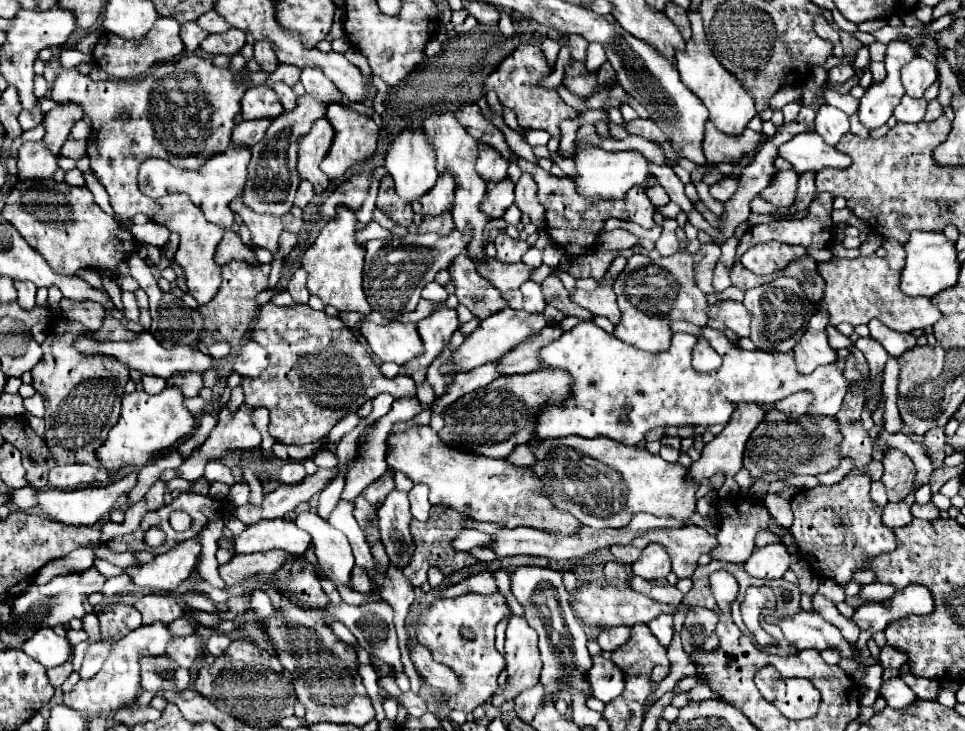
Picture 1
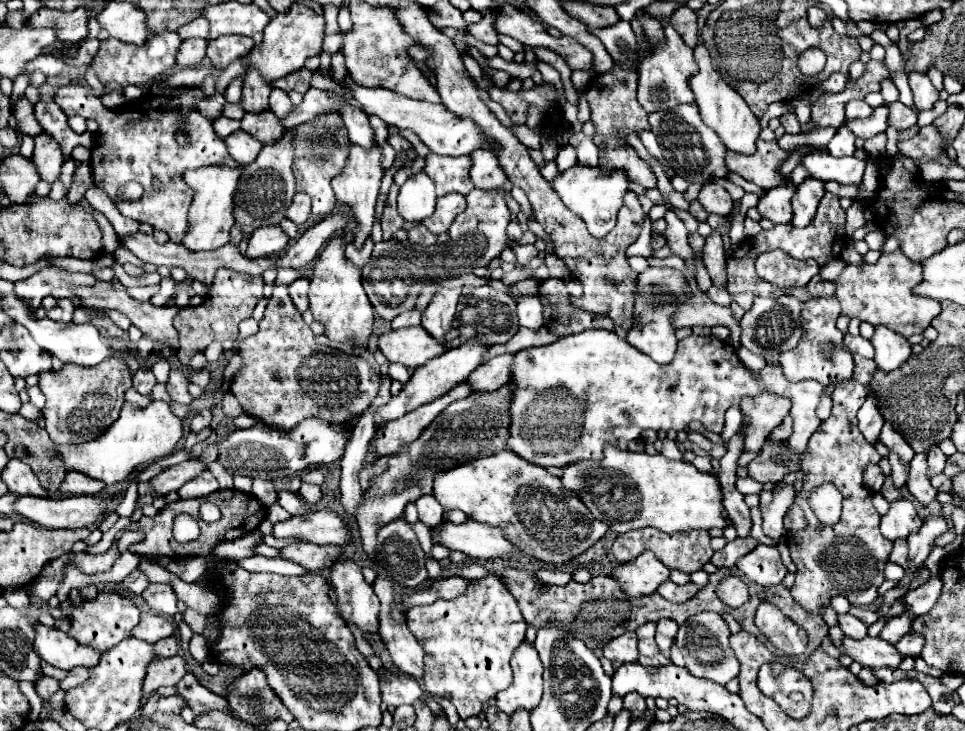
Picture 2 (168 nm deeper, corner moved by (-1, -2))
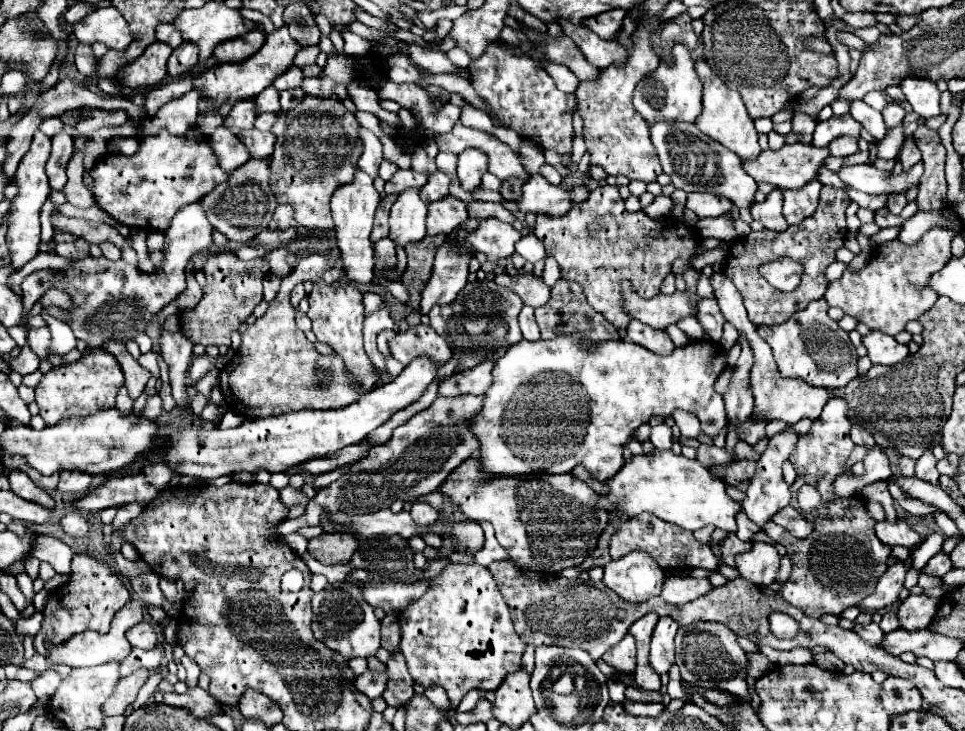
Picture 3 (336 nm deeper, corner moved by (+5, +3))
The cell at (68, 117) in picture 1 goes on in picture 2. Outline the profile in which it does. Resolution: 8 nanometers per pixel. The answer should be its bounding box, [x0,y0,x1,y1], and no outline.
[32,134,64,184]

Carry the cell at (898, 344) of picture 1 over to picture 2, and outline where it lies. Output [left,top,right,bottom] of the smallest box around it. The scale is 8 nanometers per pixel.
[870,326,912,372]

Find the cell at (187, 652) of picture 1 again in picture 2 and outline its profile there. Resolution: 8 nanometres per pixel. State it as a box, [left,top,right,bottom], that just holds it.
[144,656,186,698]

